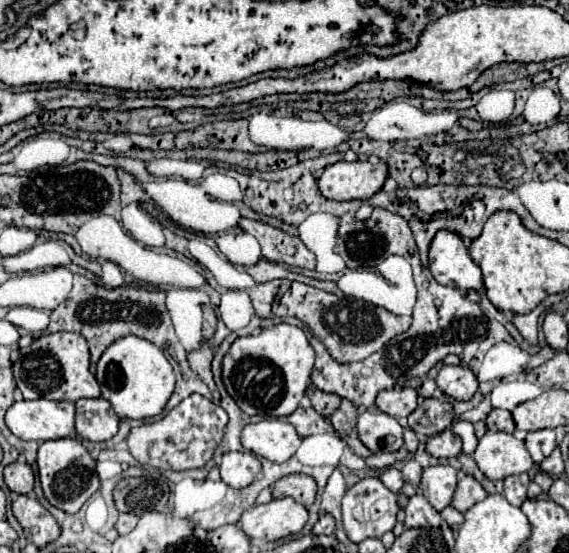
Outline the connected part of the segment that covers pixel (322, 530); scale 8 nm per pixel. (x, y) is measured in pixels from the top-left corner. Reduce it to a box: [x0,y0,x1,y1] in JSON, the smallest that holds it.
[314,515,335,535]

